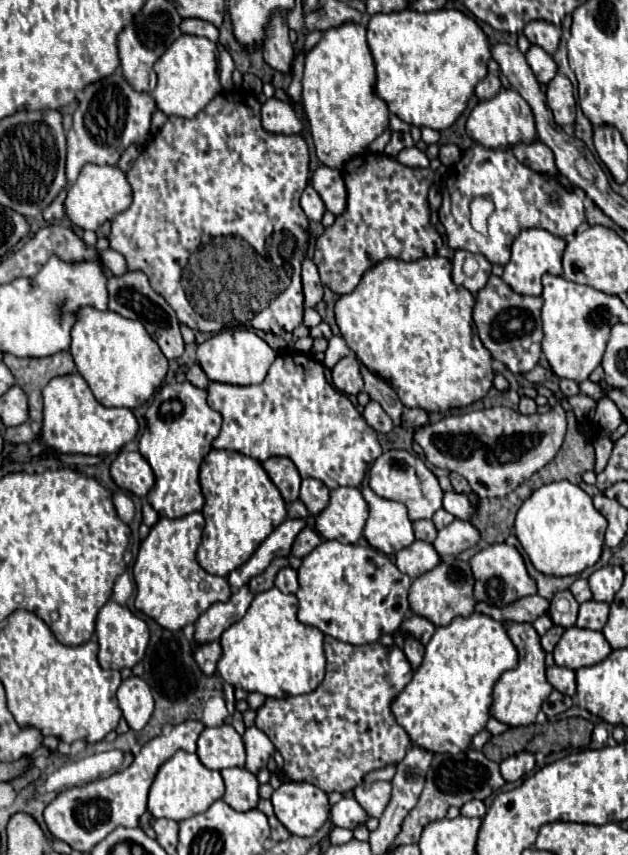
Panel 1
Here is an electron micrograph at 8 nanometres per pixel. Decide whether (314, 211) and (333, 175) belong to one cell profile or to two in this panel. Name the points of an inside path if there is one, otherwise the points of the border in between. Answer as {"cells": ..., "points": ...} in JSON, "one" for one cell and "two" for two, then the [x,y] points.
{"cells":"two","points":[[310,184],[315,188],[315,191],[319,193],[321,199],[323,199],[323,203],[325,204],[326,210]]}

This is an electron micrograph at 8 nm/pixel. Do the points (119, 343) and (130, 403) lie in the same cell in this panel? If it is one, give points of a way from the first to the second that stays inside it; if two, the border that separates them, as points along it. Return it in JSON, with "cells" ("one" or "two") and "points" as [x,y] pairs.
{"cells":"one","points":[[128,373]]}

